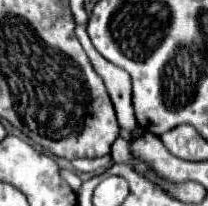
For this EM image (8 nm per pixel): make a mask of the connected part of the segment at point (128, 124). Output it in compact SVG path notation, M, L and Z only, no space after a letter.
M76 24L76 36L78 36L82 48L86 50L86 54L90 58L94 70L102 76L102 80L104 80L104 84L108 88L108 94L112 98L112 104L114 104L114 110L116 110L120 128L124 132L130 132L130 140L138 140L144 130L138 126L136 116L134 116L134 110L132 110L132 80L130 80L130 76L122 68L114 66L112 62L104 60L98 54L98 50L94 48L94 44L88 38L86 24Z

